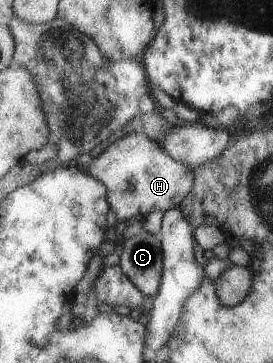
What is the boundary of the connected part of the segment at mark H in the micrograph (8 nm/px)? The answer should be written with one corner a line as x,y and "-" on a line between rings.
139,133
125,135
111,143
93,159
88,172
106,184
108,200
119,217
118,222
179,207
189,196
196,179
192,167
171,156
155,139

